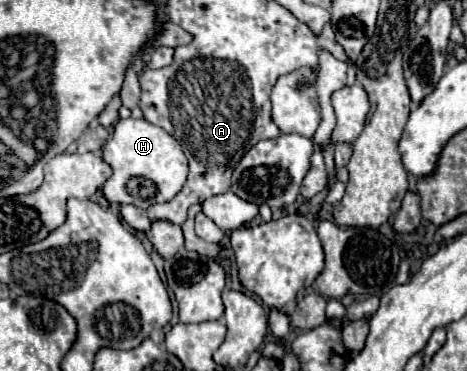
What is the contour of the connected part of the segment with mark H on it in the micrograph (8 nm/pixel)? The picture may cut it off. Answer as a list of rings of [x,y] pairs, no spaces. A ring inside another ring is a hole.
[[[133,117],[115,123],[109,141],[103,145],[103,159],[113,167],[113,175],[101,187],[107,201],[119,205],[131,203],[141,209],[173,199],[185,185],[189,173],[187,157],[179,141],[163,127]]]

